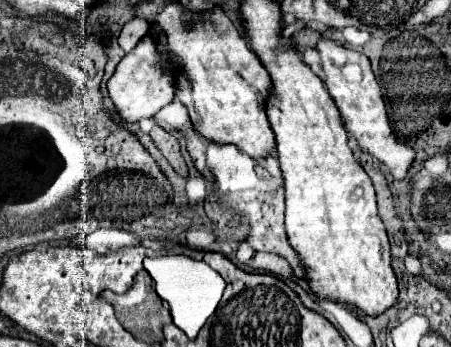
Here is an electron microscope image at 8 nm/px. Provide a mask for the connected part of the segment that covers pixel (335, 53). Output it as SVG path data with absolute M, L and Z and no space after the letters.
M320 38L316 44L316 50L322 60L322 72L324 72L324 84L334 98L340 116L344 120L346 130L358 140L360 148L368 150L378 162L382 162L394 178L406 178L406 172L414 160L414 150L406 144L398 144L388 116L384 108L384 98L380 92L380 86L372 74L370 60L358 50L350 50L330 38Z

